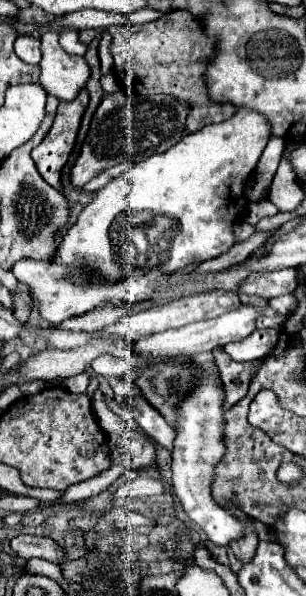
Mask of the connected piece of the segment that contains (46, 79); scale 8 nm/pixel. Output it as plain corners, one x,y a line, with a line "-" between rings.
56,31
42,33
42,61
40,61
40,85
48,95
58,99
74,99
86,85
90,67
84,57
66,53
58,43

